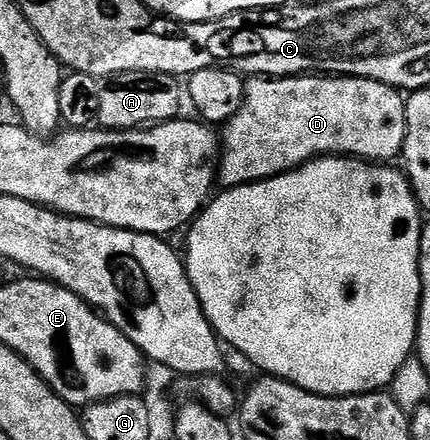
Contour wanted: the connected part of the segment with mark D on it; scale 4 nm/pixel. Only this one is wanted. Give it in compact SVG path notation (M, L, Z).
M250 77L244 84L239 111L224 123L226 132L220 135L220 162L216 179L223 188L259 183L261 179L283 175L303 163L327 155L380 164L401 156L406 136L406 99L396 87L353 77Z

